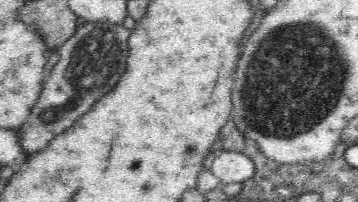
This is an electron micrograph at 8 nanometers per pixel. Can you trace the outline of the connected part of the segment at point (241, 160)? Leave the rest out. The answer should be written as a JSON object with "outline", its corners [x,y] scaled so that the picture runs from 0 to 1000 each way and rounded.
{"outline":[[[620,743],[592,797],[587,842],[615,906],[634,911],[679,906],[712,861],[715,832],[690,767]]]}

